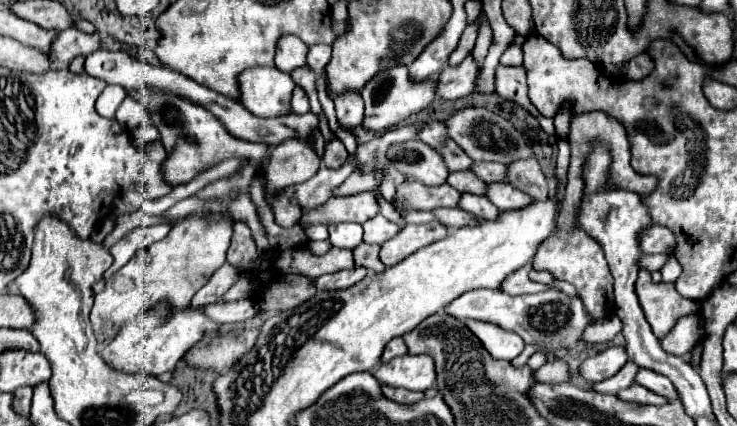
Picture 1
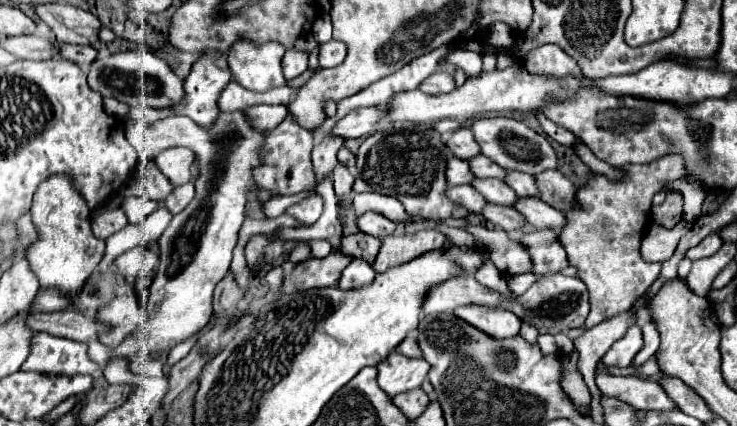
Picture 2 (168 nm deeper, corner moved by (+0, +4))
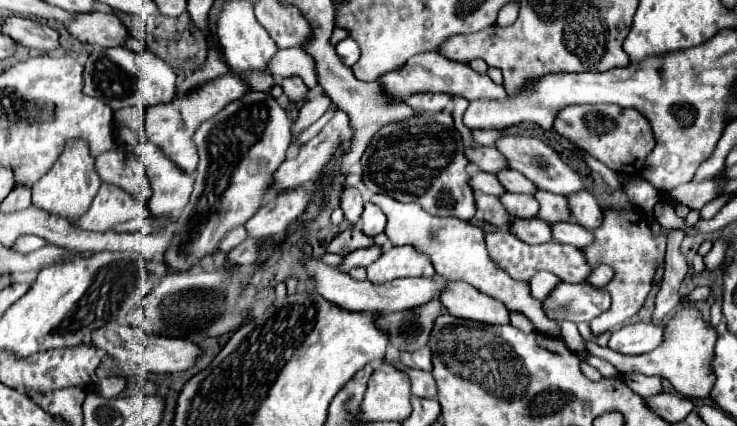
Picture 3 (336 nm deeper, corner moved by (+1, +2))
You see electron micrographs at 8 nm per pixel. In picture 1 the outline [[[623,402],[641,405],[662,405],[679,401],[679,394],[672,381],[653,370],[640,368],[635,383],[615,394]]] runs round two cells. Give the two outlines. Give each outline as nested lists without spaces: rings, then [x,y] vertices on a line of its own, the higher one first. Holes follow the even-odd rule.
[[[641,367],[636,375],[635,383],[651,390],[654,394],[663,396],[668,402],[679,401],[679,394],[676,391],[674,384],[663,374],[658,374],[653,370]]]
[[[634,383],[626,389],[619,390],[615,395],[623,402],[633,402],[641,405],[662,405],[668,402],[663,396],[654,394],[654,392],[644,388],[644,386],[640,386],[638,383]]]

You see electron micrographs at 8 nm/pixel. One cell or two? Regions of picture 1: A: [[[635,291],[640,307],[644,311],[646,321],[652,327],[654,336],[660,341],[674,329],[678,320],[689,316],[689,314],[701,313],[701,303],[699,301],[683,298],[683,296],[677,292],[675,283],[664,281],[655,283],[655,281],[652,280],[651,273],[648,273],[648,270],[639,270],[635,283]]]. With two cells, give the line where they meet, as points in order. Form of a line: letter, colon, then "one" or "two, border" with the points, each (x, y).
A: one

